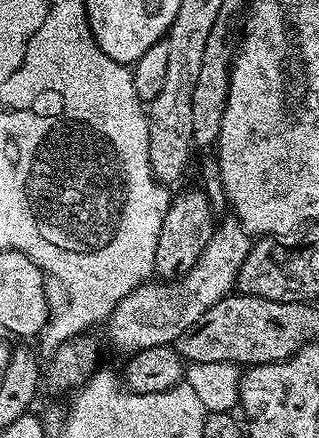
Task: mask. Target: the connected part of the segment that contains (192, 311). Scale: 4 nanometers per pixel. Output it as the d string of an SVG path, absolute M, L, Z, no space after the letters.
M227 218L215 225L210 242L206 242L206 250L198 258L198 262L189 270L186 275L181 276L175 282L145 282L127 295L113 310L112 315L106 324L112 342L120 352L126 356L134 355L148 347L162 347L164 345L175 345L180 335L189 332L193 326L199 324L200 319L219 300L224 299L236 288L236 279L242 270L242 262L246 262L248 251L252 249L253 241L250 239L244 227L234 218Z

